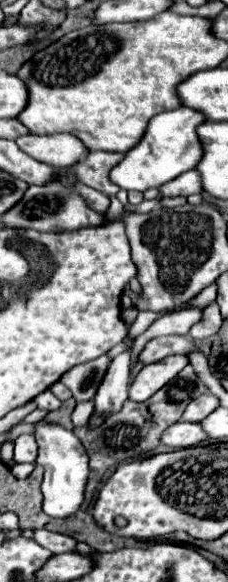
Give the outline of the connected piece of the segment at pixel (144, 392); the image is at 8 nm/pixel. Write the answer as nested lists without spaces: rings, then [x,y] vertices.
[[[173,354],[173,356],[163,358],[161,362],[153,362],[153,364],[143,366],[139,370],[139,374],[129,384],[129,400],[145,402],[161,386],[165,386],[171,378],[175,378],[187,364],[189,364],[187,356]]]

